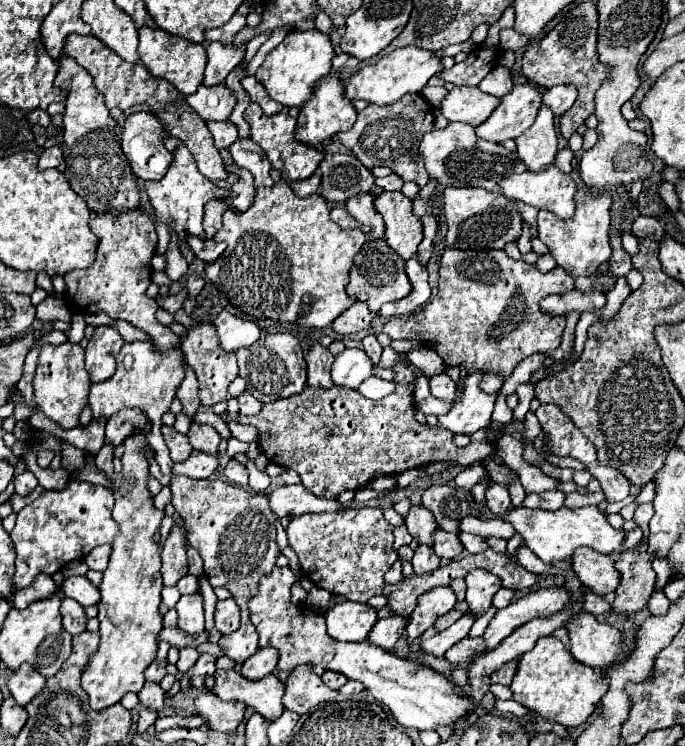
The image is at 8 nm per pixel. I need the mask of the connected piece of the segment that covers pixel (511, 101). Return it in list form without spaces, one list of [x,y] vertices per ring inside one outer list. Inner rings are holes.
[[[516,84],[500,98],[500,104],[486,122],[476,128],[476,134],[490,142],[504,142],[516,138],[534,122],[542,106],[542,90],[534,84]]]

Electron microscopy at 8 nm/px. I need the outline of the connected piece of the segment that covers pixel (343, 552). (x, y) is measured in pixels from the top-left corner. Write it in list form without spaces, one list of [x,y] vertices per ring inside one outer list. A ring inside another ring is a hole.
[[[348,508],[340,512],[302,514],[290,520],[288,544],[298,556],[302,574],[318,588],[348,598],[350,602],[368,602],[382,592],[384,574],[398,560],[392,548],[392,526],[384,520],[380,508]]]

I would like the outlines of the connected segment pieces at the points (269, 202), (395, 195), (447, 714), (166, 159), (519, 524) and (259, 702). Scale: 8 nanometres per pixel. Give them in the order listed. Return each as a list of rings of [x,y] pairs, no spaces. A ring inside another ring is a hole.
[[[270,170],[274,180],[272,188],[256,190],[252,206],[236,214],[234,210],[224,212],[222,228],[214,234],[214,240],[222,240],[228,244],[222,258],[218,262],[206,266],[206,278],[218,286],[218,290],[230,300],[232,306],[260,318],[270,318],[278,322],[294,322],[304,328],[326,328],[330,326],[346,308],[350,308],[356,298],[346,294],[348,272],[354,256],[366,242],[366,234],[362,230],[342,230],[330,220],[330,208],[320,194],[310,194],[308,198],[298,198],[292,194],[288,182],[280,178],[278,170]],[[250,296],[256,298],[256,310],[250,308]]]
[[[382,192],[374,198],[374,208],[384,218],[388,246],[404,260],[414,256],[418,242],[422,242],[422,222],[414,216],[410,198],[402,192]]]
[[[286,566],[274,568],[258,582],[258,594],[250,598],[250,622],[254,624],[260,646],[274,646],[280,650],[278,668],[294,670],[300,664],[320,664],[326,670],[344,674],[348,680],[358,680],[380,702],[384,702],[396,722],[414,730],[436,730],[438,726],[454,728],[454,722],[472,712],[472,702],[464,694],[454,692],[454,684],[446,676],[402,660],[392,652],[386,652],[368,642],[338,642],[326,634],[324,614],[310,610],[308,606],[294,606],[290,602],[292,584],[300,578]]]
[[[150,112],[130,114],[124,122],[122,150],[132,172],[142,180],[160,180],[174,156],[164,146],[166,126]]]
[[[562,506],[554,512],[512,508],[502,518],[508,520],[516,528],[516,532],[522,534],[522,542],[546,564],[558,562],[558,560],[568,560],[570,554],[580,546],[594,548],[596,552],[602,552],[602,554],[614,554],[626,536],[622,530],[614,530],[608,524],[606,516],[600,512],[598,506],[582,506],[582,508]],[[524,514],[526,514],[526,518],[524,518]]]
[[[216,670],[214,678],[216,682],[212,692],[220,700],[244,702],[268,720],[278,718],[278,714],[284,710],[284,684],[274,674],[268,674],[262,680],[248,680],[236,670]]]

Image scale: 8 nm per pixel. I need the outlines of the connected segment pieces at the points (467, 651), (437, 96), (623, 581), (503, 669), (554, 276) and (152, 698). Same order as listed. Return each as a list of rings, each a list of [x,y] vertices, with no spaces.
[[[464,638],[462,642],[454,644],[454,646],[444,654],[444,658],[452,664],[470,663],[474,656],[482,654],[484,650],[486,650],[484,638]]]
[[[427,85],[421,90],[420,94],[431,106],[439,108],[442,100],[445,98],[446,94],[448,94],[448,90],[443,86],[430,87]]]
[[[638,544],[616,556],[614,564],[620,572],[620,584],[612,606],[618,614],[634,614],[650,600],[656,582],[656,572],[652,570],[654,556],[646,544]]]
[[[518,660],[506,662],[506,666],[500,666],[500,668],[492,674],[492,682],[494,682],[494,684],[502,684],[502,686],[510,686],[510,684],[512,684],[512,678],[514,678],[514,674],[516,674],[516,668],[518,668]]]
[[[446,248],[440,260],[440,286],[438,294],[420,306],[416,312],[404,318],[390,318],[382,332],[390,338],[408,338],[418,340],[432,350],[436,350],[446,366],[466,366],[468,374],[476,370],[496,370],[504,376],[510,376],[518,362],[524,358],[544,352],[550,354],[560,346],[564,324],[556,324],[556,318],[544,316],[540,312],[540,298],[548,294],[562,294],[574,286],[574,278],[562,268],[554,268],[548,274],[542,274],[536,266],[522,260],[512,260],[504,250],[458,250]]]
[[[146,682],[144,688],[138,692],[138,698],[142,706],[152,710],[162,710],[164,706],[164,690],[154,682]]]

